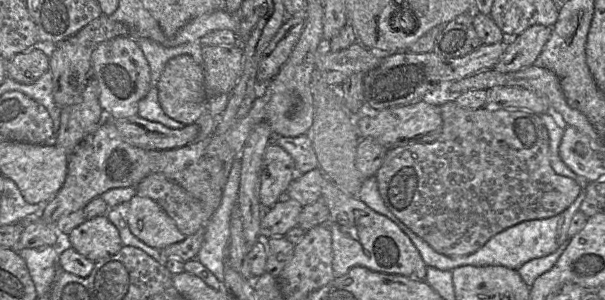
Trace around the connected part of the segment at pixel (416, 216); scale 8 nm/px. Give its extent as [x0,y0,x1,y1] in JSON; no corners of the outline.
[375,99,580,257]

